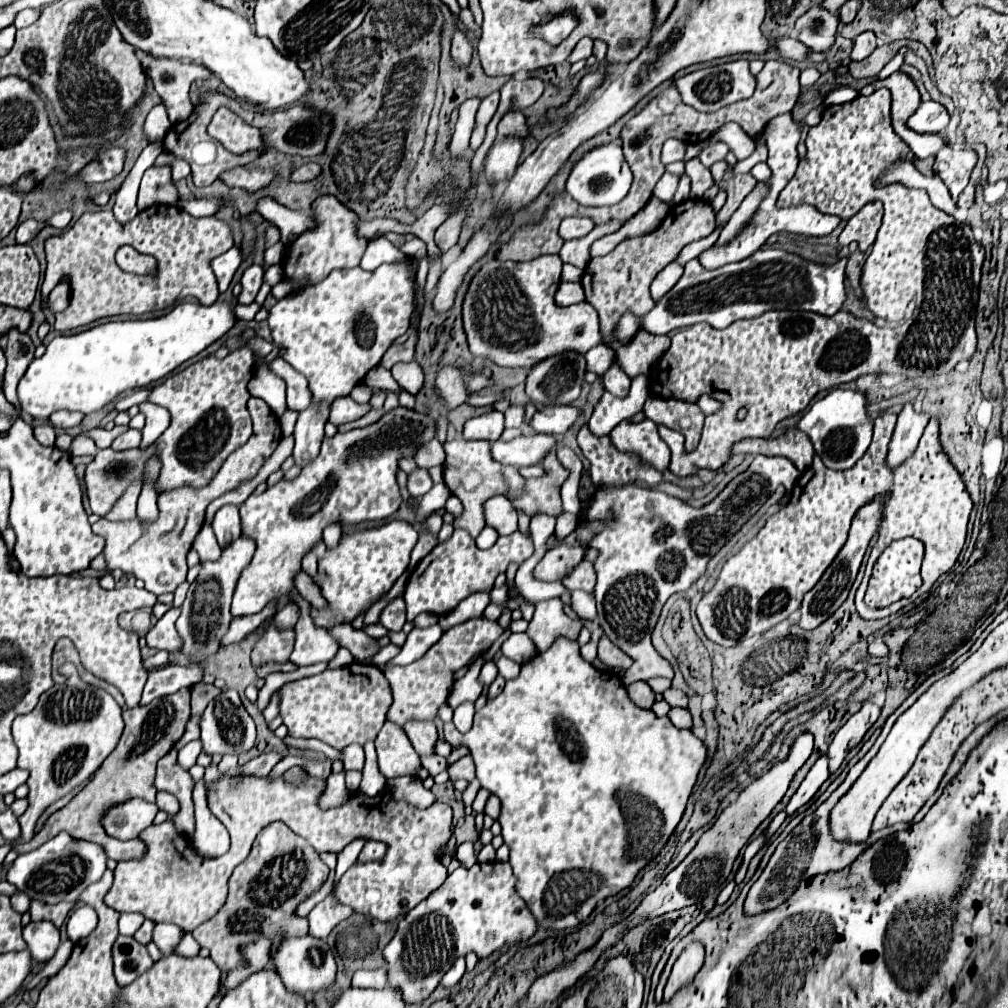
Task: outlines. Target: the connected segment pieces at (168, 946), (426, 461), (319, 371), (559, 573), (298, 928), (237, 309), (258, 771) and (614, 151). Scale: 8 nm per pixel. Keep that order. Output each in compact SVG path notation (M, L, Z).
M171 923L156 924L154 928L154 935L152 935L152 941L158 943L158 948L161 951L162 958L168 957L174 954L176 945L180 943L182 939L182 931L178 931L178 927L174 927Z
M432 439L430 443L424 443L422 447L418 447L418 451L414 451L416 465L424 467L424 469L442 465L442 459L444 459L444 451L442 451L442 445L436 439Z
M406 259L406 263L384 263L373 271L360 267L332 271L312 287L280 299L268 311L272 343L280 347L284 361L308 379L312 405L316 409L316 413L298 415L294 429L296 465L306 467L306 463L318 455L334 399L350 395L350 391L364 381L366 373L380 363L394 339L408 331L414 311L410 265L412 271L416 271L418 261Z
M560 545L548 550L536 565L533 575L545 582L554 582L564 578L584 558L584 549L568 545Z
M270 823L256 837L248 859L234 869L228 881L226 903L214 917L196 927L192 935L200 947L210 951L210 959L228 973L244 965L240 947L254 939L272 937L276 947L284 937L308 935L306 919L296 919L294 911L298 903L322 887L328 873L330 869L306 839L294 835L284 823Z
M253 302L250 305L238 305L236 304L234 307L234 314L238 319L244 319L244 321L252 321L254 319L254 315L260 311L260 305L258 303Z
M264 753L264 755L248 761L246 765L242 765L242 767L238 769L238 775L258 775L258 777L266 777L266 775L272 771L272 767L274 767L282 757L284 757L284 755L280 755L280 753Z
M612 141L594 147L572 167L570 177L566 181L566 191L572 195L576 203L584 207L604 207L622 201L630 189L630 183L632 183L632 173L628 171L628 165L622 155L622 143Z

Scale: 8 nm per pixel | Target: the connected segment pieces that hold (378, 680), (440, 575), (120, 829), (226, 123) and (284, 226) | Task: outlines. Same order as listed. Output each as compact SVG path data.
M352 663L348 667L340 669L326 669L324 673L288 683L280 689L280 715L284 719L284 725L288 727L290 737L304 737L304 739L320 739L328 743L334 749L344 749L352 743L364 746L367 741L374 741L386 721L386 711L392 705L392 693L390 685L384 677L384 673L374 665L364 663Z
M456 529L450 539L438 543L410 573L410 579L404 591L408 621L414 621L414 617L420 613L432 613L438 617L450 613L468 595L476 591L492 589L494 579L498 577L498 573L506 571L510 561L522 565L532 553L534 553L532 539L524 537L520 531L508 537L500 537L490 549L482 551L476 547L474 539L466 531Z
M128 799L104 813L102 827L106 835L114 839L136 839L148 825L152 825L156 813L158 807L154 803L148 803L144 799Z
M220 107L214 113L206 131L212 139L220 141L234 155L242 155L242 153L248 153L248 151L264 153L264 147L262 147L264 141L262 141L260 129L244 123L228 107Z
M268 197L258 201L258 213L280 229L284 245L292 243L298 235L314 227L314 215L310 211L292 211L288 207L282 207L280 203L274 203Z

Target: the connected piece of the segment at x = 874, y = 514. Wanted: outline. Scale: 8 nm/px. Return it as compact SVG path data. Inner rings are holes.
M880 495L878 499L874 499L870 505L862 507L852 523L852 529L850 529L850 535L848 535L848 541L846 545L842 547L842 551L838 553L838 557L834 559L834 563L826 569L826 573L822 575L822 579L818 581L818 585L802 599L802 607L800 607L800 627L810 631L810 629L816 629L818 625L822 625L848 597L848 591L856 579L856 573L858 573L858 567L862 563L862 557L866 553L866 547L872 539L872 535L876 533L876 527L878 527L878 519L882 517L882 499L886 499L886 495Z

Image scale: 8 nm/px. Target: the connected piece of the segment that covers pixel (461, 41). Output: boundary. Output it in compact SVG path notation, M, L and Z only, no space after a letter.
M456 29L452 33L452 59L458 65L466 65L470 61L470 57L472 57L472 51L474 49L472 49L472 43L468 41L466 33L460 31L460 29Z

